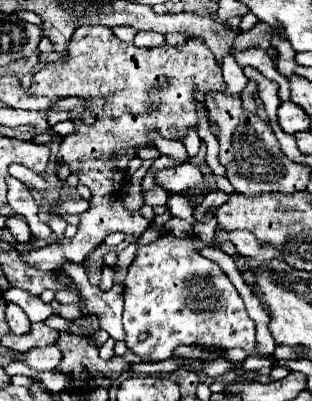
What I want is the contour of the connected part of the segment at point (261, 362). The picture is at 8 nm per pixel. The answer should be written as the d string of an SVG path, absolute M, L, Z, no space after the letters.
M248 356L240 368L244 368L244 370L274 368L274 356Z

